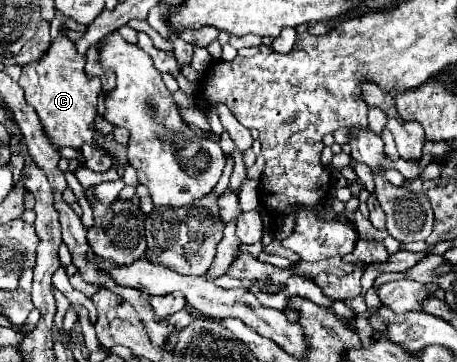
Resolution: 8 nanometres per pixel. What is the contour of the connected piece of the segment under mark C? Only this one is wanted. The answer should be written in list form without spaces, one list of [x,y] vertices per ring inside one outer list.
[[[63,35],[55,37],[49,51],[41,59],[23,65],[19,85],[25,91],[25,101],[39,115],[43,131],[55,149],[81,149],[83,143],[93,143],[93,121],[97,111],[97,97],[101,93],[101,81],[89,79],[83,69],[85,57],[79,55],[73,41]]]

